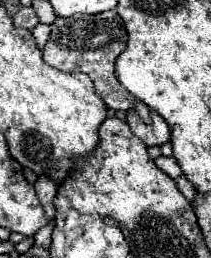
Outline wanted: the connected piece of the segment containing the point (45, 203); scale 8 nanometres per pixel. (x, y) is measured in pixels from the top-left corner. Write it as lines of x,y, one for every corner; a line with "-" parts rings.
39,177
39,181
35,183
35,191
37,191
37,197
41,201
41,207
47,215
47,219
53,223
53,217
55,217
55,195
57,195
57,185
47,179
47,177

